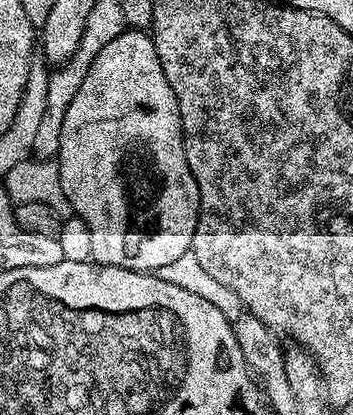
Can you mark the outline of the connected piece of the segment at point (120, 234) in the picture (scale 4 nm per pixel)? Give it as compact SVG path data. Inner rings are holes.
M123 31L119 34L119 38L107 42L107 46L103 46L103 50L99 50L95 62L91 62L91 66L87 70L87 78L83 78L83 86L79 86L79 94L75 94L71 106L67 106L67 115L63 117L63 134L59 138L59 154L55 157L55 163L59 170L59 182L63 186L69 205L73 207L76 215L85 219L91 230L91 254L96 263L155 274L163 266L175 262L175 258L191 251L201 205L199 186L195 182L195 174L191 174L191 166L187 166L179 102L175 98L175 90L171 90L171 82L167 82L167 74L163 74L159 54L153 45L153 37L148 31Z

